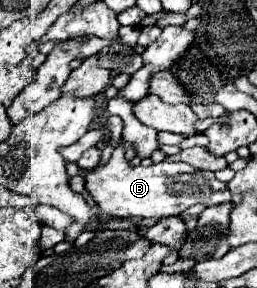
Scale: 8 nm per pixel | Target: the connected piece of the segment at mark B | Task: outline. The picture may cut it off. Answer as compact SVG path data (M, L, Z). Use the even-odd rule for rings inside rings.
M117 147L109 159L107 165L95 169L85 177L85 187L93 195L95 203L101 207L103 213L111 217L121 219L159 219L159 217L171 217L181 215L191 205L203 203L205 207L231 203L231 195L225 183L217 181L211 171L199 171L185 163L171 163L163 161L157 165L137 165L131 167L125 159L125 149Z

